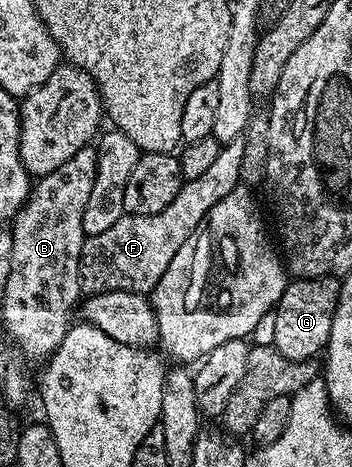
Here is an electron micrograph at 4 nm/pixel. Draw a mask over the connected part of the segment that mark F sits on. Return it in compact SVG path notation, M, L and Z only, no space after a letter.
M244 137L224 145L209 169L198 178L184 181L176 198L161 213L124 214L104 233L86 237L78 264L80 291L87 296L107 291L153 292L177 250L198 231L209 210L240 185L243 150Z

